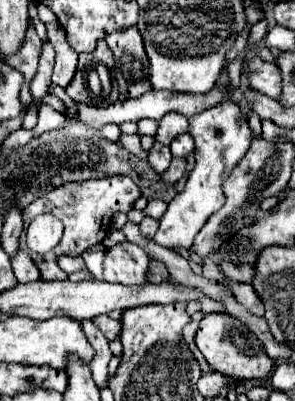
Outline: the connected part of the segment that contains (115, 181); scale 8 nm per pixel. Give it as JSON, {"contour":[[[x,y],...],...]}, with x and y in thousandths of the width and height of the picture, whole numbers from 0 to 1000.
{"contour":[[[373,439],[346,449],[292,449],[292,454],[237,454],[203,469],[183,469],[156,489],[129,494],[115,509],[156,509],[156,534],[176,534],[217,554],[217,594],[169,633],[108,633],[115,653],[129,658],[149,698],[217,698],[231,683],[197,668],[190,643],[224,638],[271,638],[305,613],[339,608],[366,579],[373,554],[393,529],[434,529],[454,509],[454,499],[475,494],[468,464],[434,439]]]}

